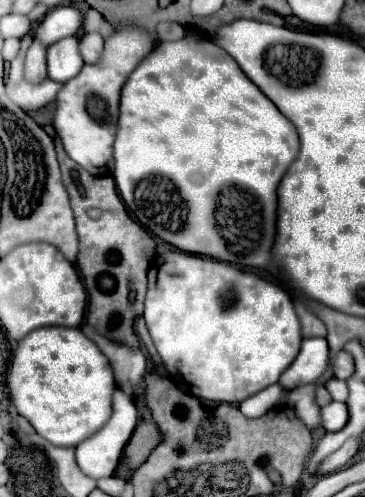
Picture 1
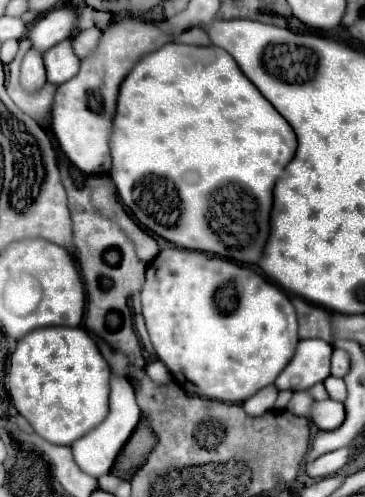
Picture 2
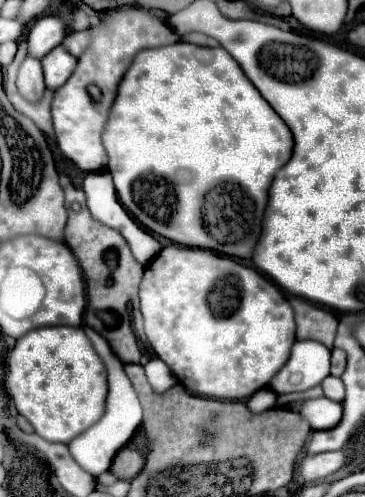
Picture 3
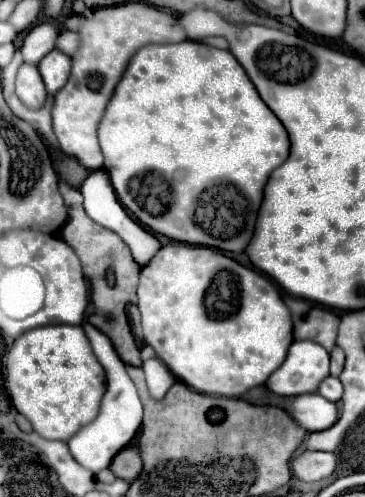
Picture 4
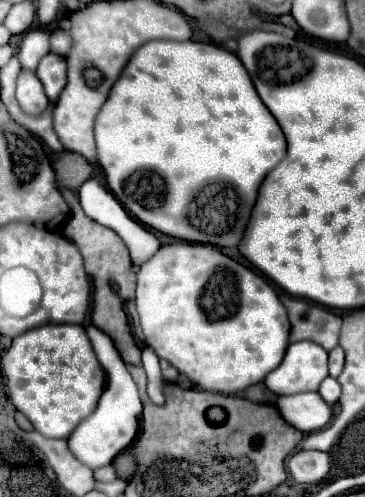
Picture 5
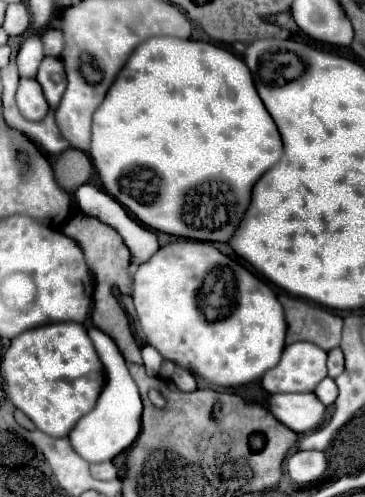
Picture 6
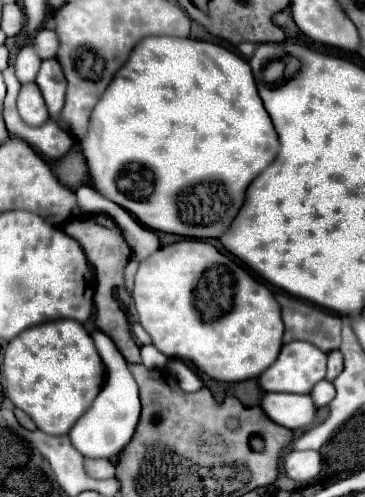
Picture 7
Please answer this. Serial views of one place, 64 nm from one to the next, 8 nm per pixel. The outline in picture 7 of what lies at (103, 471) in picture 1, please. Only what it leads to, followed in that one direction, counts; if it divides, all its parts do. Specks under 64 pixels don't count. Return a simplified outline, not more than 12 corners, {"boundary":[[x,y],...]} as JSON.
{"boundary":[[94,330],[106,384],[72,426],[84,458],[114,458],[140,418],[124,356]]}

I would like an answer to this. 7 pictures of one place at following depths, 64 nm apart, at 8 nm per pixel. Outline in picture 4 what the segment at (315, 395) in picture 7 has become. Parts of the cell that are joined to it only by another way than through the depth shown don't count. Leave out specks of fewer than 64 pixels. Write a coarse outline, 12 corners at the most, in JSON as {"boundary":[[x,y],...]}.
{"boundary":[[334,376],[322,380],[318,392],[330,402],[340,402],[342,382]]}

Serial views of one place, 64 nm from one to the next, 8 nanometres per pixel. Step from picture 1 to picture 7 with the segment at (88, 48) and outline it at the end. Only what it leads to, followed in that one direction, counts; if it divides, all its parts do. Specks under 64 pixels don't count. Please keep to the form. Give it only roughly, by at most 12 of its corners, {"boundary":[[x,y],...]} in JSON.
{"boundary":[[42,28],[34,36],[42,60],[56,58],[58,34]]}

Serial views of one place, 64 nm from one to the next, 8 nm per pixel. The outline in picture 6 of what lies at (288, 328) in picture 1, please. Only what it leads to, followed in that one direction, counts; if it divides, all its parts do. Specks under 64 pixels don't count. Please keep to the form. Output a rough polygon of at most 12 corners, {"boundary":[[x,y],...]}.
{"boundary":[[208,242],[134,274],[148,344],[212,388],[286,346],[272,288]]}

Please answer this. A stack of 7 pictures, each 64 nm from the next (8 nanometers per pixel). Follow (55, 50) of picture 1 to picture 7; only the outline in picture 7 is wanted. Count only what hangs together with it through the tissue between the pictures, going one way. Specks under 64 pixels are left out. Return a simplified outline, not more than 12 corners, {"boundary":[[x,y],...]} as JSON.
{"boundary":[[44,60],[36,76],[50,118],[60,124],[66,80],[60,62]]}

